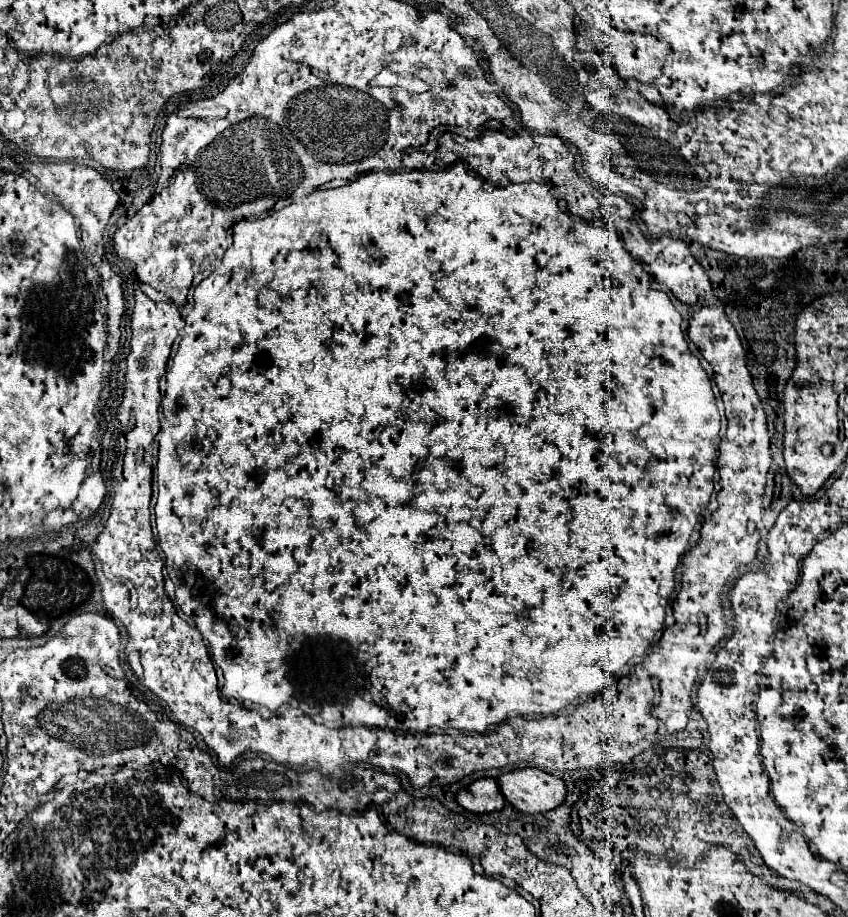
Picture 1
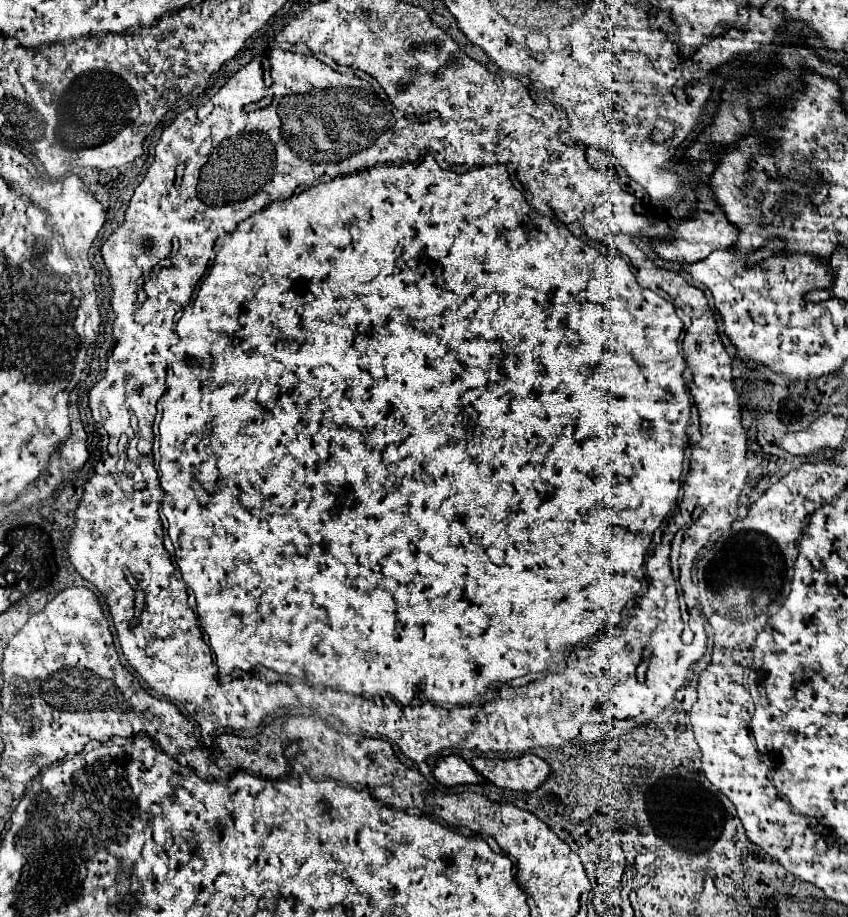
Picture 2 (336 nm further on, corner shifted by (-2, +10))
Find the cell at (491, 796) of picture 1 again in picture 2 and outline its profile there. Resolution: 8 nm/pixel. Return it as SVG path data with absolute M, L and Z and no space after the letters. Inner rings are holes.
M448 755L438 761L432 771L434 779L446 787L454 787L460 783L482 783L484 779L474 773L474 767L468 765L460 755Z

